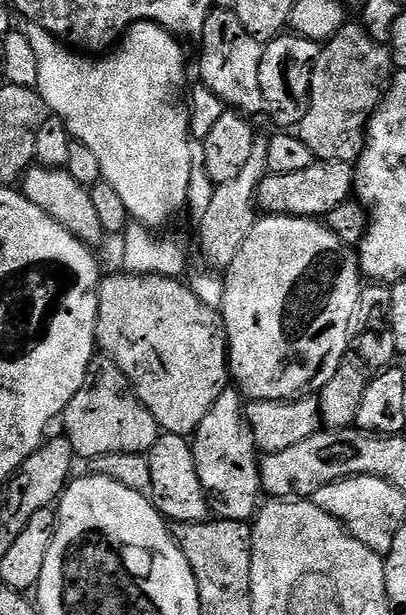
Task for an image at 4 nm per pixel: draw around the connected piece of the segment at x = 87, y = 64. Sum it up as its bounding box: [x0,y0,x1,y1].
[26,21,193,231]

